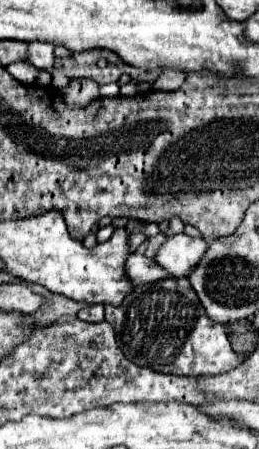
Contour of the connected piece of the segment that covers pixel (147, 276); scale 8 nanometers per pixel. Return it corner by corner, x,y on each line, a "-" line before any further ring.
131,253
127,257
125,275
133,285
153,283
153,281
159,281
163,277
169,277
165,273
165,269
161,269
153,259
147,259
145,255
139,255
139,253

